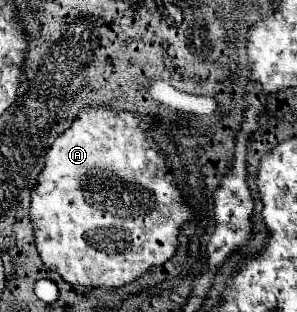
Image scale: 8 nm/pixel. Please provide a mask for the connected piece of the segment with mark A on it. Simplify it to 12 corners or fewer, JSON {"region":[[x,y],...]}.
{"region":[[82,109],[30,193],[42,263],[116,289],[196,217],[148,133]]}

